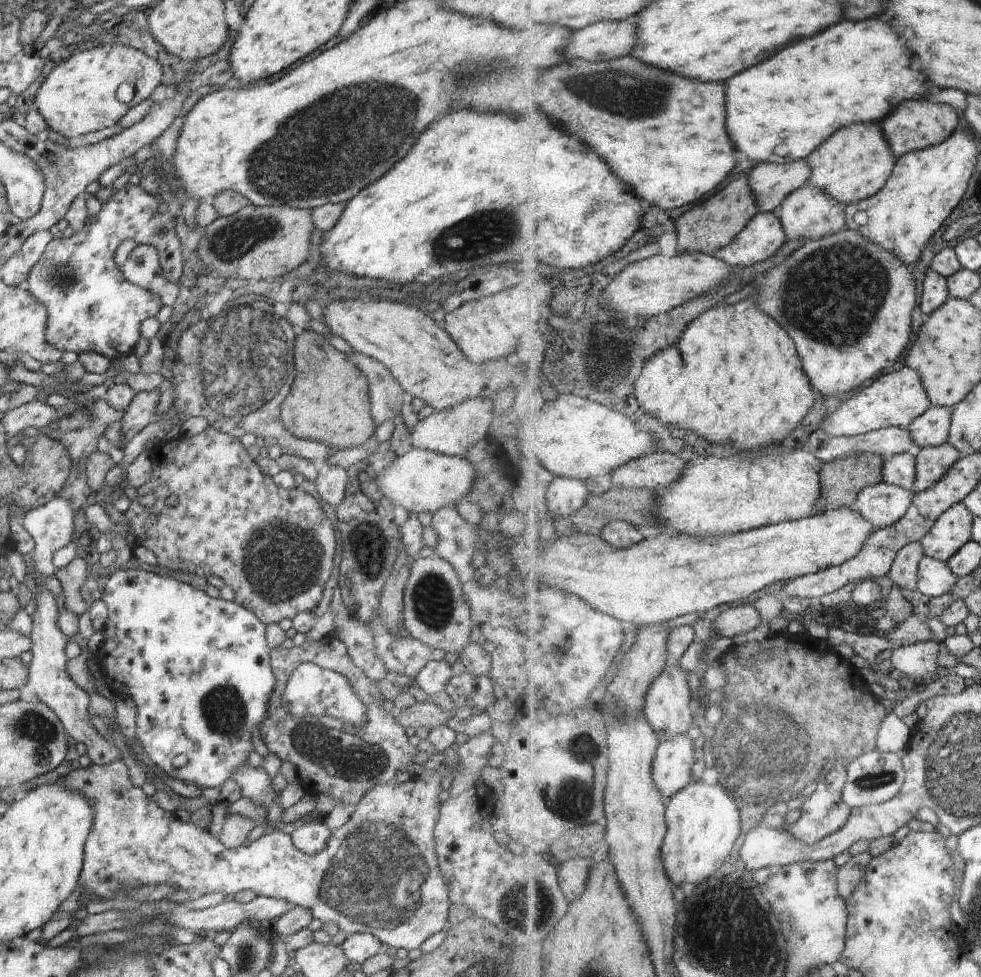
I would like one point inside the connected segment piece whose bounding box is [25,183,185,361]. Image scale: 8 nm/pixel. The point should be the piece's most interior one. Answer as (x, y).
(92, 308)

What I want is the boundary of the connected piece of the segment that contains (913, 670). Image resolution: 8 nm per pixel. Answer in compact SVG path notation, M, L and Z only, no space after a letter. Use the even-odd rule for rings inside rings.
M938 640L898 647L890 658L896 674L906 675L918 683L927 684L940 677L938 674L938 656L940 656Z

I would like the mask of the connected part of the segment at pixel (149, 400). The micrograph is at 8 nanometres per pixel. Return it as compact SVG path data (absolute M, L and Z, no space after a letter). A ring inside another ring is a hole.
M140 391L135 393L132 402L123 412L122 434L130 441L136 434L140 434L148 424L154 421L158 410L158 391Z

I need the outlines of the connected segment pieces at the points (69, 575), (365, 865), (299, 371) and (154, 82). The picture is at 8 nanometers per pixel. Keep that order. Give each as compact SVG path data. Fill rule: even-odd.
M70 563L61 569L57 568L54 575L60 580L63 593L61 602L66 601L66 605L64 606L68 610L74 611L74 614L77 614L78 617L88 611L90 606L80 595L80 588L82 588L88 576L84 564L82 566L80 564L72 566L72 563Z
M120 758L109 765L92 763L86 768L80 766L61 777L61 780L70 791L91 801L93 827L84 843L83 865L76 888L44 924L41 936L50 941L70 926L74 912L88 905L82 892L92 892L92 896L107 901L131 887L165 884L170 890L184 890L190 901L211 892L222 892L228 896L240 890L252 890L258 897L282 899L291 905L307 908L313 918L318 918L322 923L335 922L346 934L370 933L388 946L414 950L430 936L450 928L448 911L452 904L449 901L449 888L438 868L434 829L439 819L441 803L438 795L442 791L442 780L452 772L445 762L425 776L412 776L400 785L376 785L358 802L350 819L333 830L326 848L310 856L294 846L291 835L270 829L268 834L255 841L228 849L218 838L195 823L183 822L173 813L164 811L141 788L134 786Z
M303 330L298 336L294 333L294 344L295 376L279 411L284 428L296 438L316 441L337 451L363 445L377 427L371 415L367 376L314 331ZM311 345L324 352L325 358L313 357Z
M103 43L90 50L76 51L56 66L37 90L34 108L42 115L46 124L53 131L60 133L67 139L94 134L98 130L114 126L130 108L143 100L150 99L154 88L161 84L162 75L163 70L158 61L146 56L143 52L120 43ZM124 82L135 88L134 97L129 103L123 103L116 97L116 89Z

